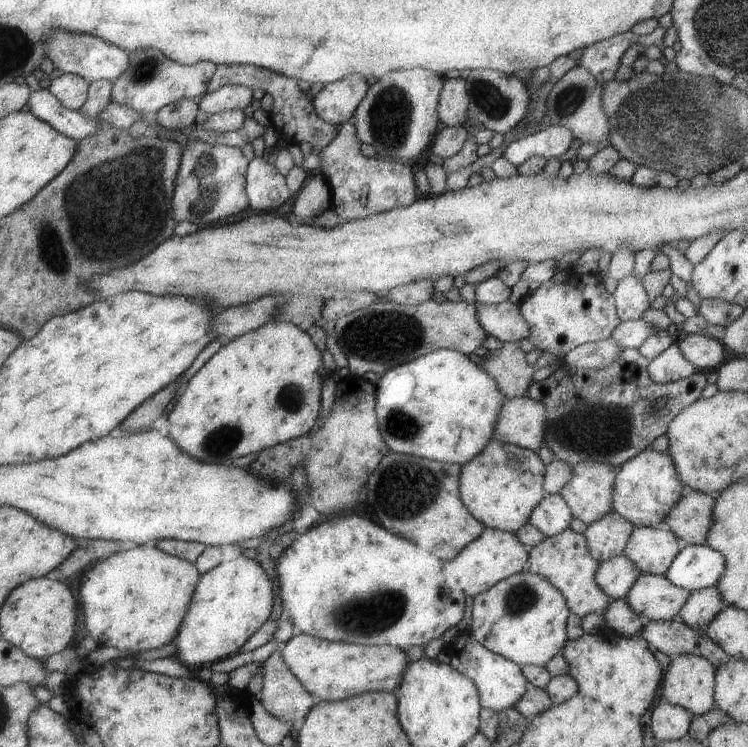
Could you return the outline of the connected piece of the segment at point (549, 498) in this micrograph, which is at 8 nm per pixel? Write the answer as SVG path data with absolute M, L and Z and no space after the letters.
M546 494L530 513L529 523L536 525L546 537L561 533L570 528L573 519L571 508L561 494Z

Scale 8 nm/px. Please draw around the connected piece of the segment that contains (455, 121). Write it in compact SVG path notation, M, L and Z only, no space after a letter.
M462 77L445 78L437 108L441 126L455 127L464 124L468 117L468 107L469 94L465 80Z

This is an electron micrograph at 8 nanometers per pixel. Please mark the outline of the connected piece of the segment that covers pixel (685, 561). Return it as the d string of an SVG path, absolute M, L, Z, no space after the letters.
M708 544L687 545L672 561L666 578L690 592L716 587L725 573L725 558Z

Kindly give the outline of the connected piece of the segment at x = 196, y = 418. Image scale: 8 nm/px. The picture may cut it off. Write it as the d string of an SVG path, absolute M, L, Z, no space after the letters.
M270 318L266 324L263 324L257 329L251 330L242 336L236 337L230 341L224 341L224 344L218 352L200 368L200 370L189 380L184 393L180 396L179 400L175 403L174 409L169 415L170 429L169 437L176 442L186 454L190 454L196 460L202 462L212 462L212 464L222 464L228 460L234 460L240 456L248 456L252 452L260 452L265 448L304 436L308 434L313 426L320 418L320 409L322 408L321 394L322 383L324 379L331 376L322 363L322 353L320 349L314 344L314 341L306 331L302 331L297 324L290 321L278 321L276 318Z

